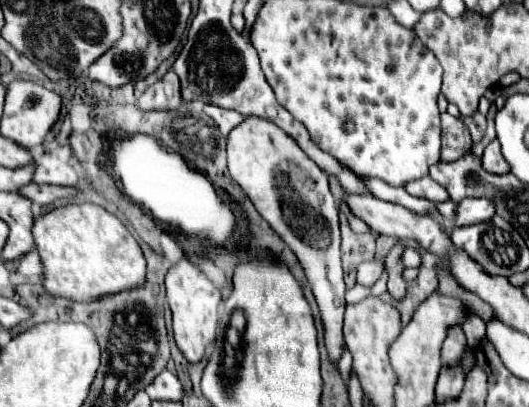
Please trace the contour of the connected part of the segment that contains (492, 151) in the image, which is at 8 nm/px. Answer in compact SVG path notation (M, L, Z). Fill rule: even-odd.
M497 138L491 140L485 148L485 154L483 154L483 168L491 174L507 174L509 172L509 164L507 160L501 156L501 148L497 144Z

